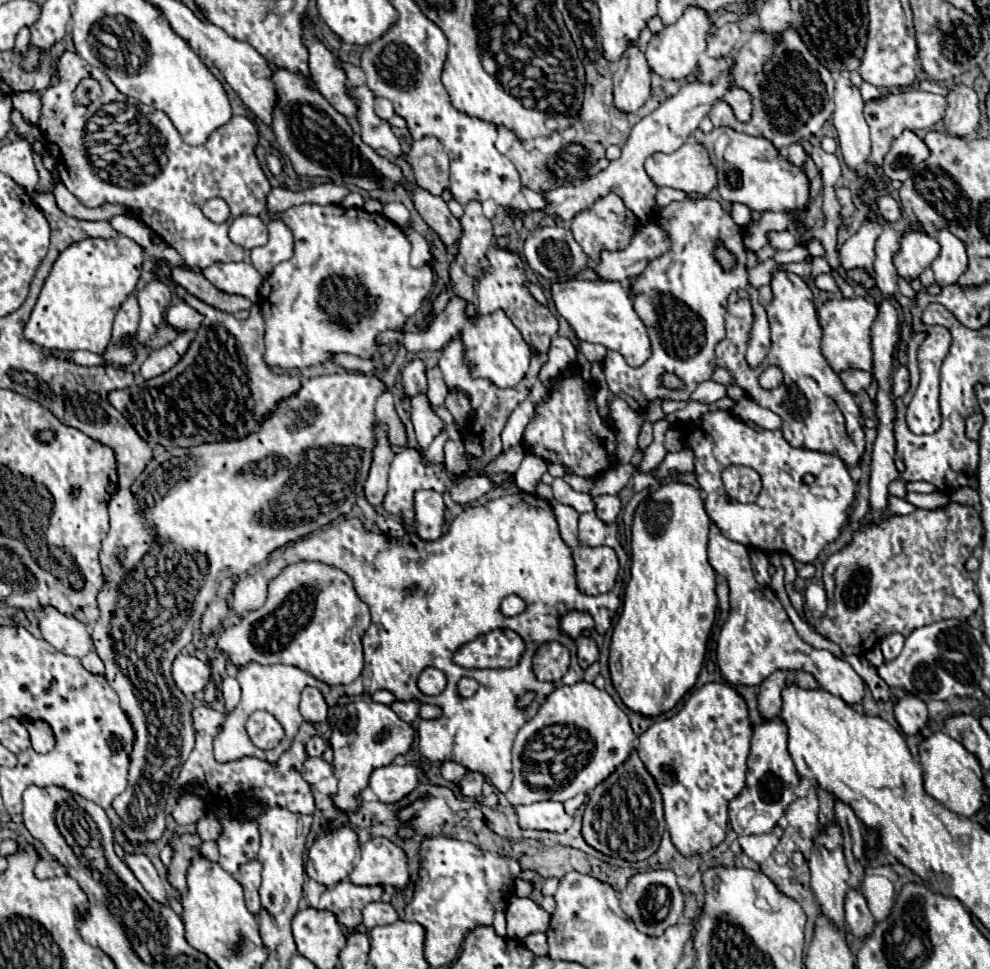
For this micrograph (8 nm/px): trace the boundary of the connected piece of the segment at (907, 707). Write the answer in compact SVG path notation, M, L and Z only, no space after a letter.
M904 693L894 705L894 717L906 735L918 733L928 721L928 709L922 699L912 693Z

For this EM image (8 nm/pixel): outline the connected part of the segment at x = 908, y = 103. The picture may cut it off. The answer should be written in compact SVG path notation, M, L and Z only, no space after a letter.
M898 91L898 93L884 93L878 99L866 101L864 103L864 117L870 127L870 157L868 161L876 167L882 165L884 153L888 153L890 143L894 137L898 137L904 129L918 131L918 129L930 129L934 127L946 109L946 99L944 95L934 95L934 93L924 93L924 91Z

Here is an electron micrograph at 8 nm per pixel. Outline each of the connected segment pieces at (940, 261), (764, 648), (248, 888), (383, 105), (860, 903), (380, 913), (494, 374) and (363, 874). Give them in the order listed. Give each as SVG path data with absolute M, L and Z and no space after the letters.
M940 229L936 233L936 241L940 243L940 255L932 261L932 271L936 275L936 285L952 285L958 281L958 277L966 271L968 267L968 257L966 257L966 247L964 243L954 237L948 229Z
M710 525L708 561L716 569L716 573L722 573L728 579L730 585L730 615L722 625L716 647L718 667L726 683L734 687L760 685L776 669L790 669L790 671L804 669L812 673L828 693L844 699L848 705L862 701L864 697L862 677L844 659L836 657L826 649L806 645L800 639L774 591L770 587L762 587L756 583L750 567L750 551L744 545L738 545L722 537L722 533L714 529L714 525Z
M250 861L246 865L241 865L238 873L232 874L233 877L236 877L236 881L244 887L246 905L248 905L250 913L254 913L254 915L260 911L260 897L258 897L260 871L262 871L262 863L260 861Z
M378 97L378 99L376 99L374 109L376 109L378 117L382 117L382 119L390 119L390 117L394 115L394 107L392 107L392 103L390 103L388 99L384 99L384 97Z
M850 889L846 893L844 901L844 911L846 911L846 925L856 937L866 937L872 927L874 927L874 917L866 905L866 899L860 889Z
M368 903L364 909L362 909L362 923L366 925L366 929L372 929L376 925L388 925L388 923L394 923L398 919L394 907L390 903Z
M452 297L446 305L446 309L434 319L434 323L426 331L418 333L404 333L398 329L388 329L376 337L376 345L404 345L406 351L418 353L422 349L430 351L444 351L446 345L452 339L460 339L464 345L464 363L470 367L472 377L482 377L490 379L496 387L514 387L520 383L524 373L528 371L528 351L530 347L526 345L524 337L520 331L514 327L510 317L498 309L490 315L480 315L480 317L470 317L464 313L466 301L460 297Z
M372 837L368 839L360 849L360 861L354 865L350 873L350 881L354 885L392 885L392 887L404 887L408 883L408 865L406 865L406 853L402 847L394 845L386 837Z

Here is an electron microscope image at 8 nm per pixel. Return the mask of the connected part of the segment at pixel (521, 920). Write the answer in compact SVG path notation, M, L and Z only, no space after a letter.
M512 897L506 907L506 919L508 919L508 937L522 941L530 933L546 931L550 923L550 915L536 905L532 899L524 897Z

